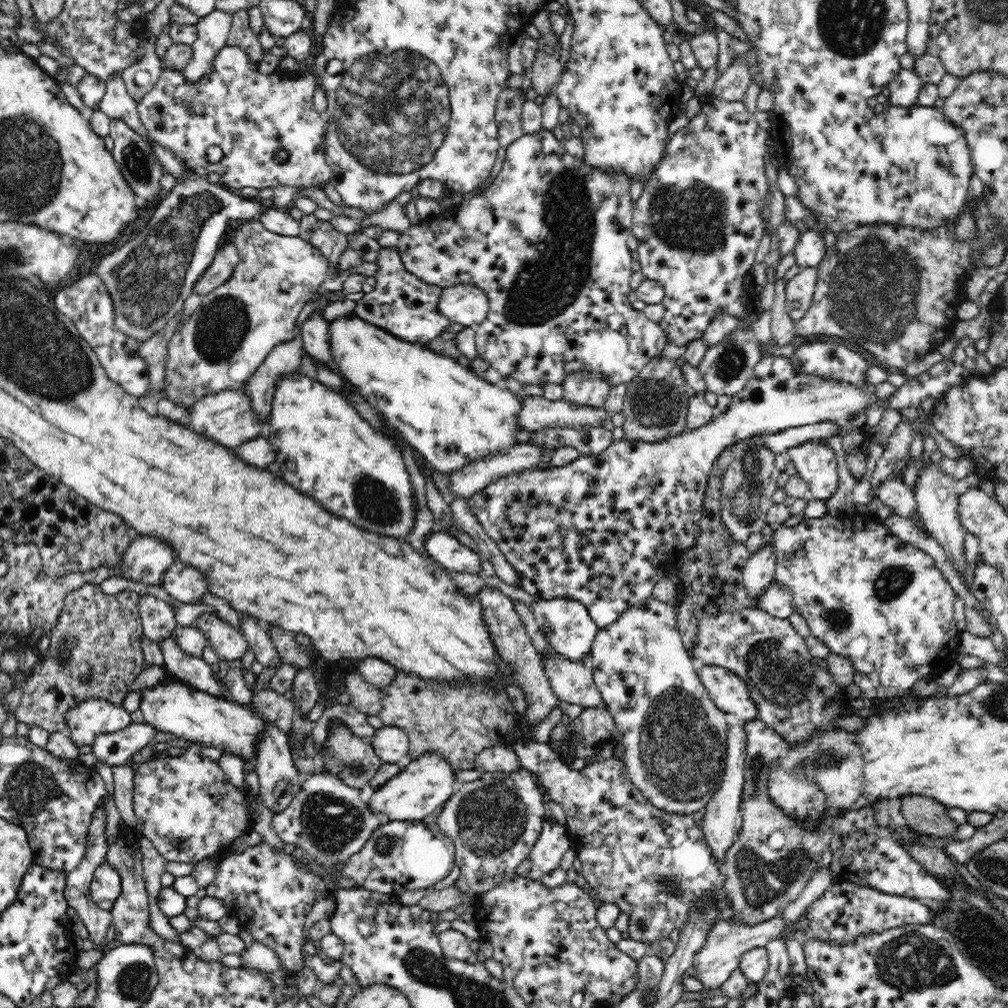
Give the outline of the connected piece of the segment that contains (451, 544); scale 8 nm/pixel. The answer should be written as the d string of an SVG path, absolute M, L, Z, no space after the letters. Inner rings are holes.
M445 533L428 534L423 549L427 556L445 570L476 574L481 567L478 554Z

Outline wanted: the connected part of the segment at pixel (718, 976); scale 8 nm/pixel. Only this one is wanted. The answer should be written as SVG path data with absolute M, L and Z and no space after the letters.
M804 914L791 925L788 925L781 915L754 924L746 923L746 921L738 919L738 917L731 916L724 920L718 920L710 928L711 931L706 938L704 948L694 955L690 974L698 978L706 989L719 988L730 978L730 974L739 967L742 956L746 955L751 949L765 948L770 942L777 939L784 941L784 944L786 944L789 942L789 937L792 937L794 941L803 941L809 932L808 926L810 926L810 921Z

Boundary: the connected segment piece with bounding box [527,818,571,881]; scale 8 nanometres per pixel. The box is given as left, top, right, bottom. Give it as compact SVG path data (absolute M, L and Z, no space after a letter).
M546 818L542 832L530 852L530 859L532 859L534 867L527 874L528 878L532 881L539 881L545 874L557 870L564 852L570 846L565 826L560 825L555 819Z

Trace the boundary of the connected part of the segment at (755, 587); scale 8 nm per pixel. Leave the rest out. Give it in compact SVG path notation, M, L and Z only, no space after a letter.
M772 538L751 554L743 570L744 587L748 590L750 604L755 604L758 593L774 579L776 568L776 549Z

